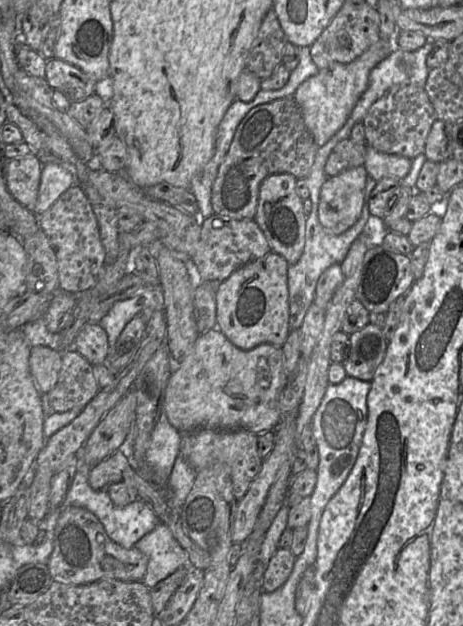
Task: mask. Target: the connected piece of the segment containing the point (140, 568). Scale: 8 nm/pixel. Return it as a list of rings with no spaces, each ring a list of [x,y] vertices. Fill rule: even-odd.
[[[72,506],[61,512],[57,521],[54,549],[48,568],[53,581],[84,585],[99,580],[141,581],[147,571],[148,558],[139,549],[124,548],[115,543],[91,511]]]

